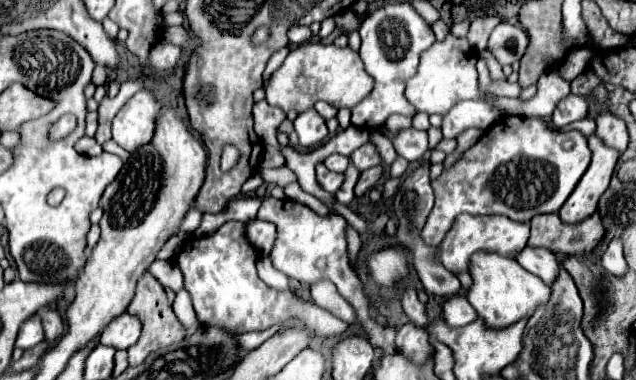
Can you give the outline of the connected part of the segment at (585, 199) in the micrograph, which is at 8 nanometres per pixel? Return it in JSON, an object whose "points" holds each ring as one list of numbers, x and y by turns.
{"points":[[598,134,588,136,588,146,592,150,592,162,582,176,582,182,578,182,578,186,574,188,574,194,570,194,570,198,566,200,566,206,562,206,562,210,558,212,560,218,568,224,582,222,596,212,598,200,606,192,616,168,616,160,620,156,618,150,606,146,598,138]]}

